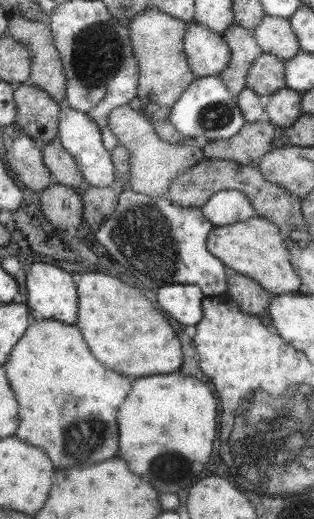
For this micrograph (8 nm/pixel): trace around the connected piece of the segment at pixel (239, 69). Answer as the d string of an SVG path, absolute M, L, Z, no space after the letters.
M231 25L221 36L230 49L230 61L226 68L218 74L227 92L232 96L245 88L246 73L258 55L262 54L261 48L256 44L251 30L238 25Z

